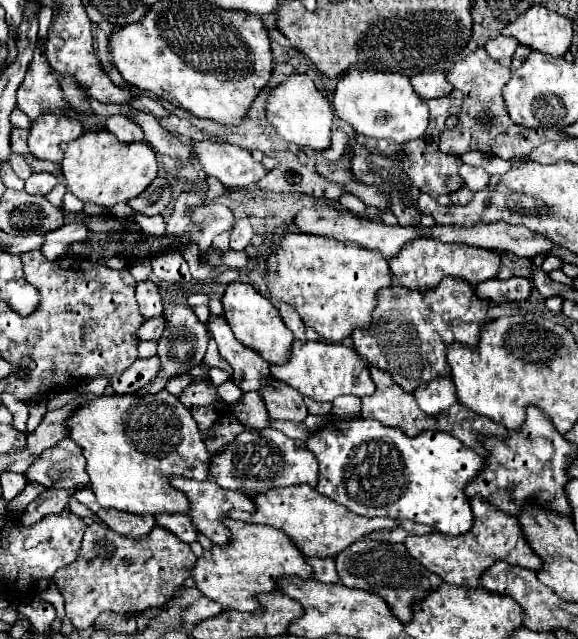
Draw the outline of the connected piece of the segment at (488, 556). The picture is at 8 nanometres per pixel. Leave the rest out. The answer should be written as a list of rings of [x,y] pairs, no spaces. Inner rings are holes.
[[[472,498],[470,506],[474,512],[474,526],[468,534],[462,534],[462,536],[446,536],[446,534],[408,536],[404,542],[408,552],[430,572],[438,574],[444,582],[456,584],[456,586],[478,588],[484,570],[498,560],[504,560],[512,566],[540,570],[542,558],[528,546],[528,540],[522,534],[518,518],[508,516],[502,510],[496,510],[496,506],[484,502],[482,498]]]

